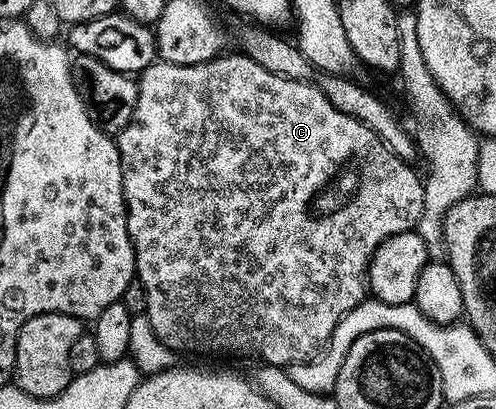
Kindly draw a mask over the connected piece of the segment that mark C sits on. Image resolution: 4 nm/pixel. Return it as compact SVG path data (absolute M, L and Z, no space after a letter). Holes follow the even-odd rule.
M230 52L195 65L155 60L137 78L138 102L133 119L116 134L116 144L122 155L128 233L134 244L134 268L146 292L144 313L150 319L152 331L156 331L158 340L164 342L167 349L191 349L194 353L201 349L210 353L254 353L258 359L266 353L283 353L287 359L310 359L323 352L334 328L368 297L370 256L380 243L396 233L409 233L417 226L424 211L424 181L414 174L415 166L411 162L402 161L363 121L334 107L329 95L316 84L266 70L245 52ZM351 154L360 156L365 162L356 171L353 205L338 216L329 216L329 220L316 219L310 209L312 195L337 166L344 160L349 161Z

